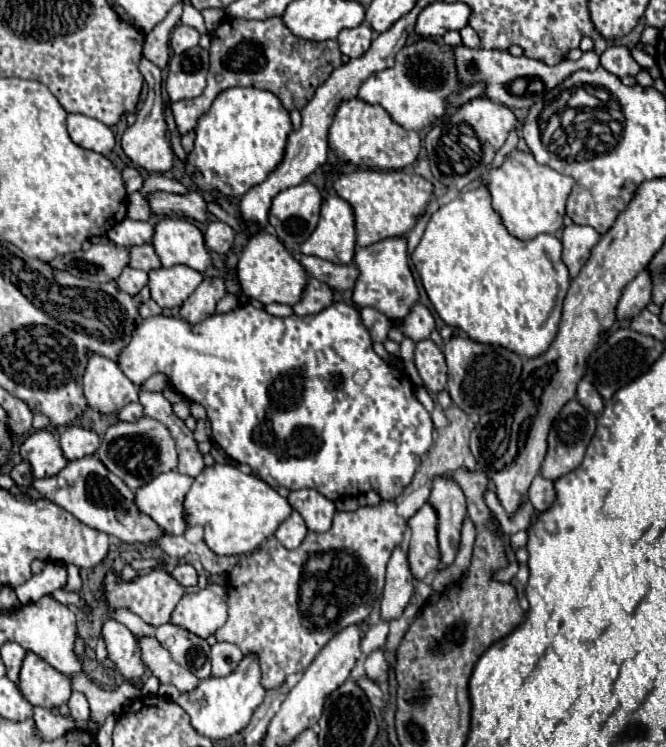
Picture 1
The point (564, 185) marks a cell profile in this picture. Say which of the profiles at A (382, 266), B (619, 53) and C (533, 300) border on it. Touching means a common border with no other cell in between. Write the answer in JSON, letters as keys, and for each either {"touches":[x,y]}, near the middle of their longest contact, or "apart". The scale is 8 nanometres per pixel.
{"A":"apart","B":"apart","C":{"touches":[503,222]}}

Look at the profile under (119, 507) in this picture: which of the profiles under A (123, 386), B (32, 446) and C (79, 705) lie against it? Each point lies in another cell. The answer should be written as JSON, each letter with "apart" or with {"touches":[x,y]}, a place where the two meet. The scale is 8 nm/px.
{"A":"apart","B":{"touches":[53,475]},"C":"apart"}

